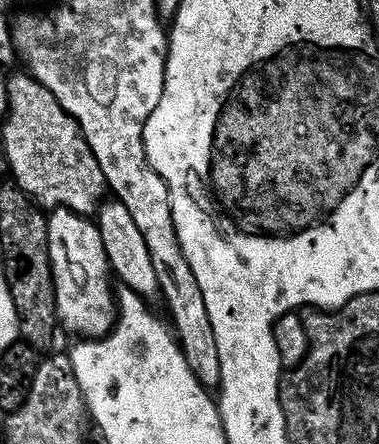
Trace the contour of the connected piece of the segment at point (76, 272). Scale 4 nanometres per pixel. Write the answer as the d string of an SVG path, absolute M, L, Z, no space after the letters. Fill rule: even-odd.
M54 208L47 215L47 248L55 286L55 308L63 330L72 336L79 335L75 337L106 335L115 324L117 304L98 226L78 211Z

